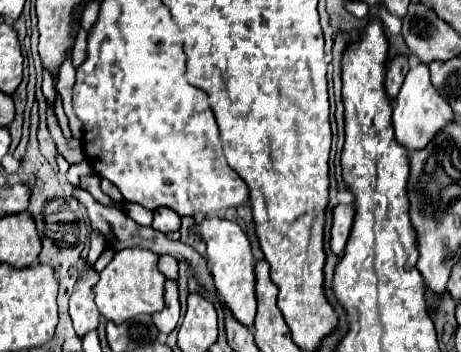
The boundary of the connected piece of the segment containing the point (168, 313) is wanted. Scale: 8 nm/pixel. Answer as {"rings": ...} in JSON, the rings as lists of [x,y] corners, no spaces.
{"rings":[[[167,280],[165,284],[165,308],[153,316],[155,328],[161,334],[169,334],[173,332],[173,328],[177,326],[179,320],[179,294],[177,294],[177,282]]]}

